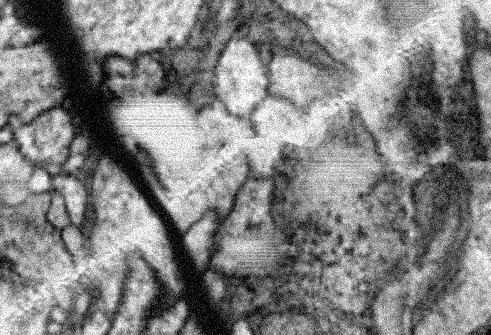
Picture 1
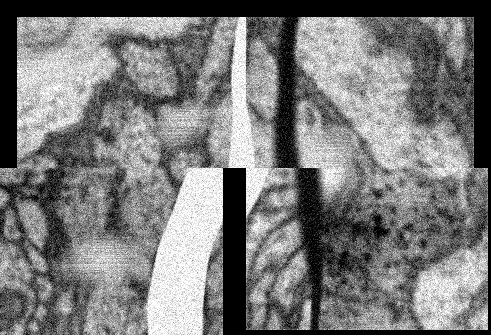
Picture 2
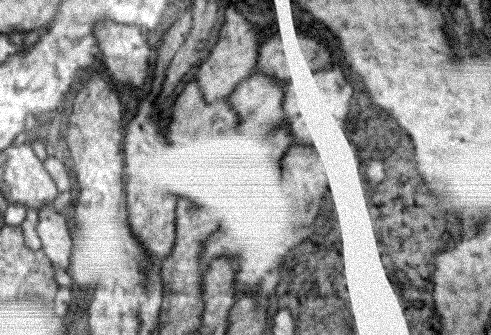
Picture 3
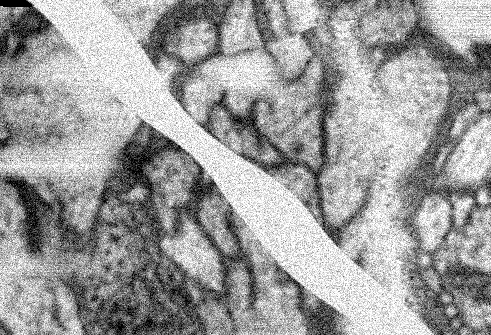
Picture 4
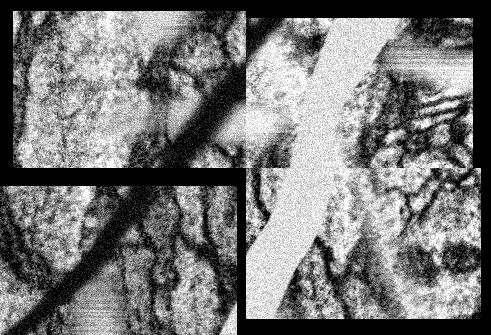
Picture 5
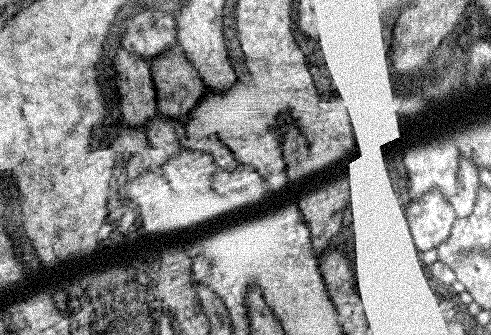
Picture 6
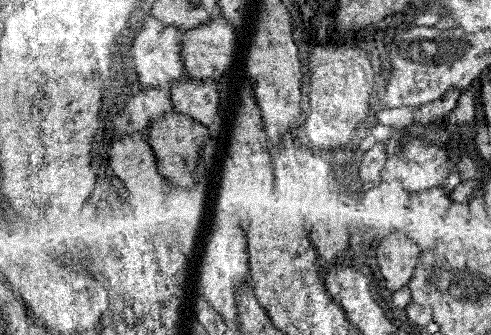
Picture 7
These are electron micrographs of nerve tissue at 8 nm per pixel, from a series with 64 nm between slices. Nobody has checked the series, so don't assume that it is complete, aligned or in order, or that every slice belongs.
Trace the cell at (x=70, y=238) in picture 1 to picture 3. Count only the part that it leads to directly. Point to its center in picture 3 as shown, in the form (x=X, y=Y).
(x=61, y=277)

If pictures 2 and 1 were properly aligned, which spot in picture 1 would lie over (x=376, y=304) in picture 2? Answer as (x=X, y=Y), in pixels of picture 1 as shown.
(x=342, y=320)

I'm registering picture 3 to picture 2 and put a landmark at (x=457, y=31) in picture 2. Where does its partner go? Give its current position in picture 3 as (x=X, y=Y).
(x=470, y=3)

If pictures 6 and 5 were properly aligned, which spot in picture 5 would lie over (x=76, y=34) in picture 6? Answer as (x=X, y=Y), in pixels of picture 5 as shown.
(x=123, y=35)

